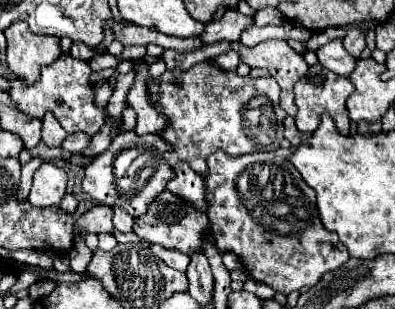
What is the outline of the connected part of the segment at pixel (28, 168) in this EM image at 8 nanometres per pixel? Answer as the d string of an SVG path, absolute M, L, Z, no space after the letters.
M33 157L27 165L23 165L23 169L21 169L19 193L17 193L19 201L27 201L27 197L29 197L29 189L31 189L31 183L33 183L33 173L39 169L39 165L41 165L41 159L39 159L39 157Z

